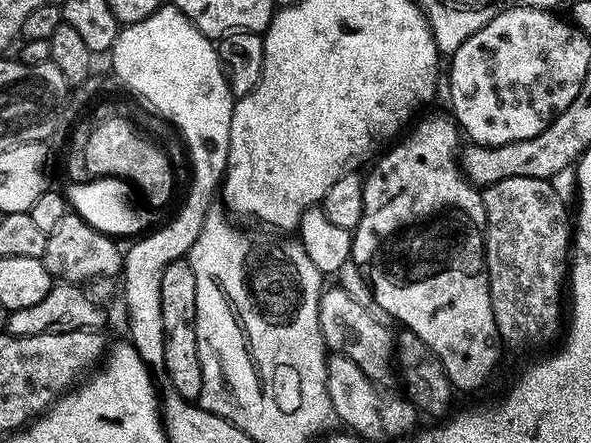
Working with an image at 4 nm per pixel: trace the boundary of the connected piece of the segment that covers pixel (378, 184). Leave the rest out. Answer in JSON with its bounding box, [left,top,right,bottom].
[350,117,500,392]

